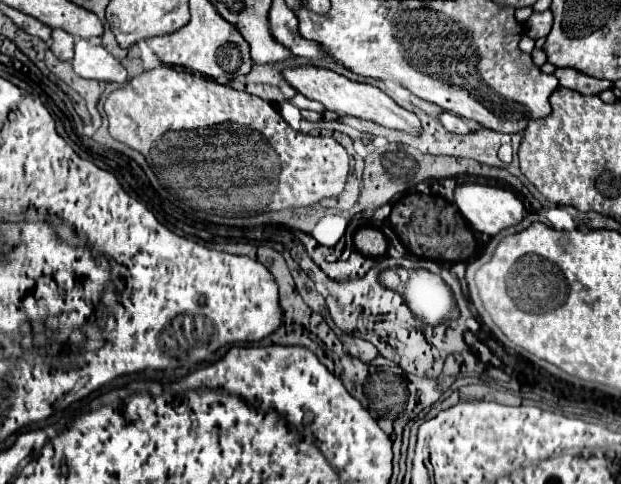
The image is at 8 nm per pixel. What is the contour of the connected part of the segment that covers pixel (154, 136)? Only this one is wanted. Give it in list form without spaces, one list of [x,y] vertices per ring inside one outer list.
[[[153,68],[153,70],[145,70],[143,74],[131,78],[123,88],[117,88],[113,90],[107,100],[105,100],[105,114],[107,114],[107,120],[109,120],[109,134],[127,144],[127,146],[133,146],[133,150],[141,152],[145,156],[145,160],[149,162],[151,170],[155,172],[159,184],[163,188],[169,188],[169,190],[175,190],[175,198],[177,200],[183,200],[185,196],[185,206],[189,208],[195,208],[195,210],[203,210],[203,212],[209,212],[209,214],[217,214],[217,216],[247,216],[247,214],[257,214],[257,212],[271,212],[271,210],[283,210],[283,208],[301,208],[301,206],[311,206],[323,198],[329,198],[329,196],[337,196],[341,190],[343,190],[343,184],[345,184],[345,178],[349,174],[349,156],[345,152],[345,148],[341,144],[337,144],[333,138],[325,138],[325,136],[311,136],[311,134],[303,134],[303,132],[297,132],[293,130],[279,114],[279,110],[253,96],[253,94],[247,94],[243,90],[235,90],[231,86],[225,86],[225,84],[219,84],[215,80],[209,80],[209,78],[203,78],[199,74],[189,74],[189,72],[177,72],[173,68]]]

